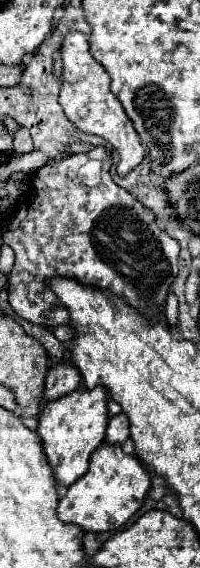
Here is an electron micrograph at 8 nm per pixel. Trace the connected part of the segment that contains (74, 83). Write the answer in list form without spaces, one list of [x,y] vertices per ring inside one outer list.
[[[68,32],[60,46],[62,54],[62,90],[60,90],[60,106],[64,108],[64,114],[70,122],[78,126],[78,130],[88,134],[98,134],[106,142],[110,142],[120,152],[120,164],[118,174],[126,176],[134,166],[138,166],[146,154],[144,146],[140,144],[140,138],[132,126],[132,120],[126,116],[122,104],[114,98],[110,92],[110,76],[108,72],[90,56],[88,52],[88,36],[82,32]]]

